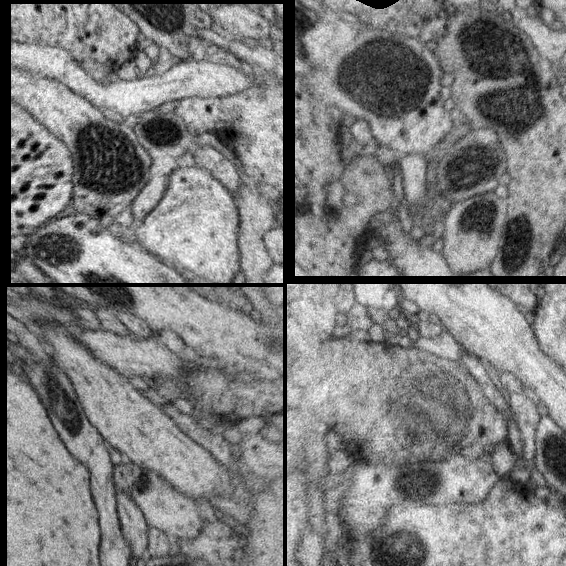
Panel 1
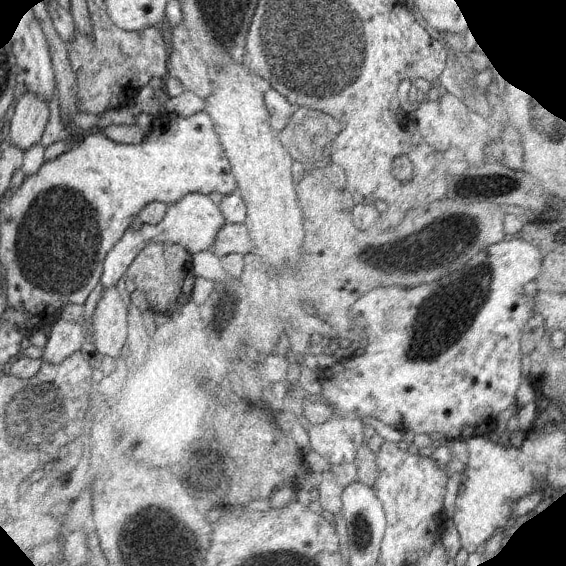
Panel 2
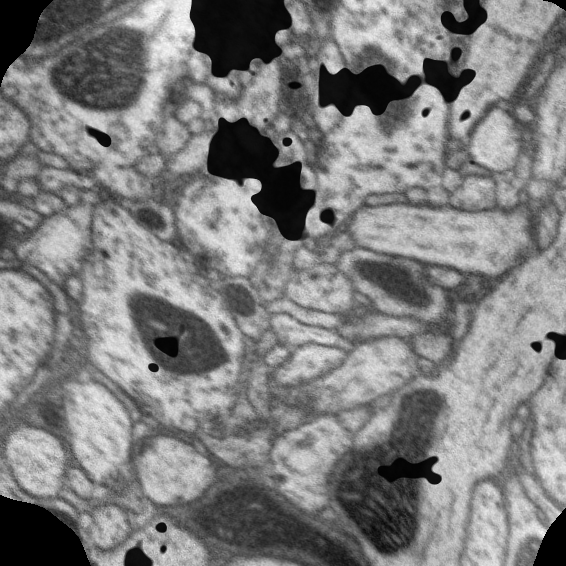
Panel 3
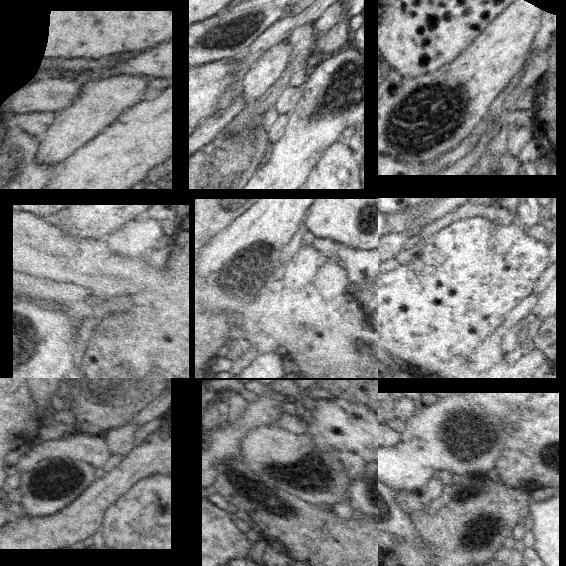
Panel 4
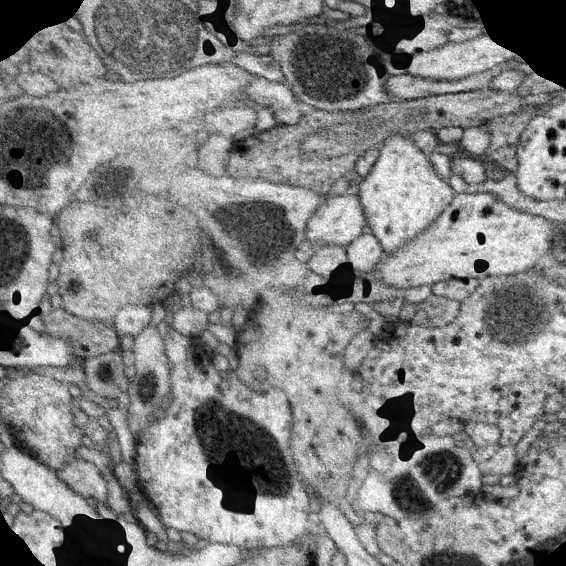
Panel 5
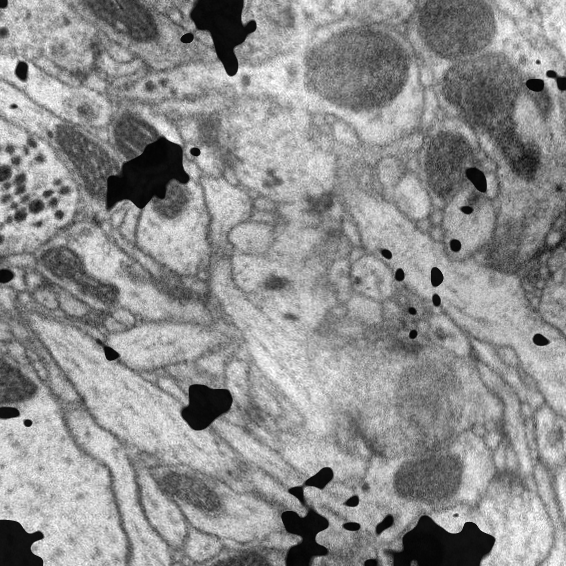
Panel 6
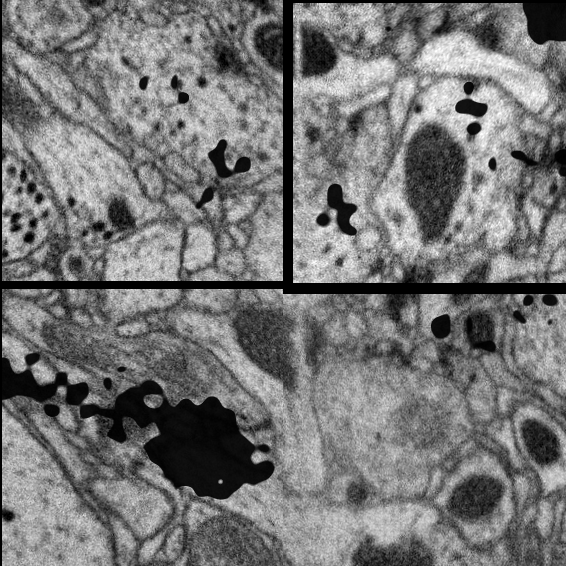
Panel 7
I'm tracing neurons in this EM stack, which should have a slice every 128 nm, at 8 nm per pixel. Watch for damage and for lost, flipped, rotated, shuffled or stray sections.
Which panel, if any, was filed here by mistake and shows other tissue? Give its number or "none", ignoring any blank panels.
3

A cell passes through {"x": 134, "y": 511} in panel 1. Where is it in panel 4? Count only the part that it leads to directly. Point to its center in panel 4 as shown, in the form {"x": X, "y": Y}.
{"x": 52, "y": 94}

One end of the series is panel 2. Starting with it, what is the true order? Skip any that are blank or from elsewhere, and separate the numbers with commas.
2, 5, 7, 4, 1, 6

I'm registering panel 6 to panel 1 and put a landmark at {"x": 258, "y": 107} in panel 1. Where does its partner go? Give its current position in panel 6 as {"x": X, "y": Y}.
{"x": 232, "y": 107}

